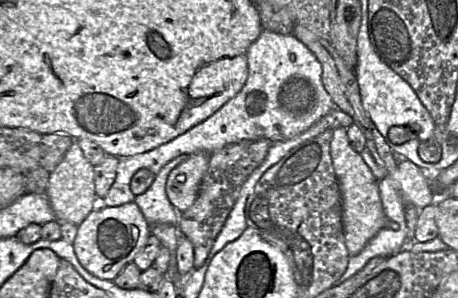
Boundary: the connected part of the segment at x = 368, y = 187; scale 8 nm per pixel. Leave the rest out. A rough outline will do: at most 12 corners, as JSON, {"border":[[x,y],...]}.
{"border":[[334,130],[330,154],[345,245],[355,256],[388,227],[379,181]]}

